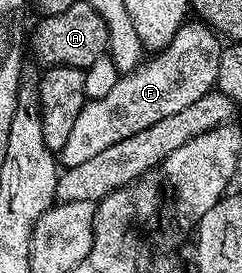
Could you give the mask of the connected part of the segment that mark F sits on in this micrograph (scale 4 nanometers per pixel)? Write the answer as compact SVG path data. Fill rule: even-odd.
M188 23L185 34L176 36L169 47L156 55L159 56L156 60L148 59L132 72L120 75L109 94L84 104L61 153L63 168L78 166L80 162L101 154L101 150L109 150L109 146L116 142L133 138L133 134L153 126L153 122L161 122L161 118L169 118L169 114L193 106L197 98L213 91L219 83L224 45L219 44L220 37L211 25L194 23Z

